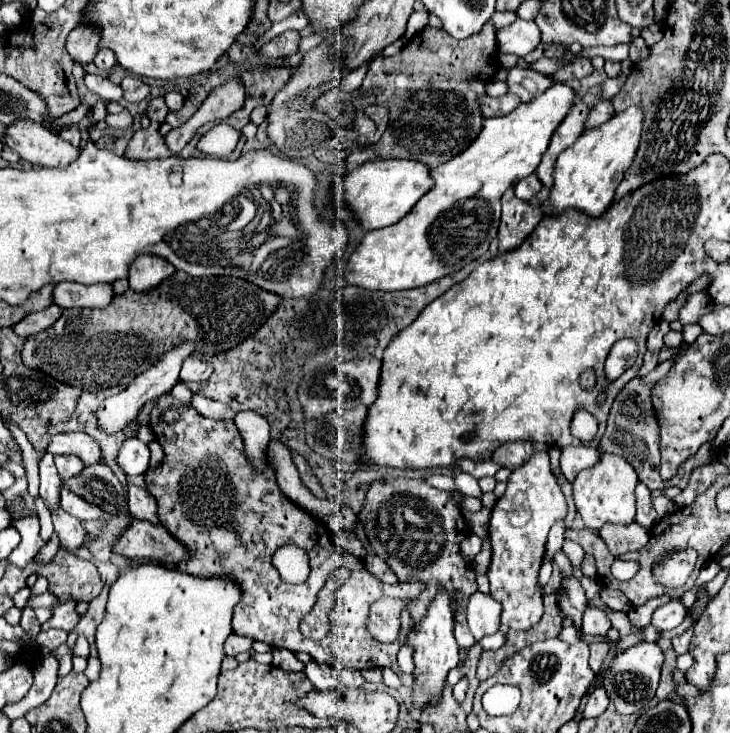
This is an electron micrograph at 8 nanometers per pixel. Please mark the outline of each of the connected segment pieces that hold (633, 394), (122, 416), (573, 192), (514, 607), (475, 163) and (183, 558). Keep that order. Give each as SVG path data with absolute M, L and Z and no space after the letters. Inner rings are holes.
M634 377L616 395L616 399L612 403L612 409L610 409L610 417L608 417L608 429L602 437L600 451L616 453L616 455L624 457L628 463L632 463L632 467L638 473L638 479L642 483L646 483L646 487L650 487L652 491L674 487L674 485L684 489L688 485L690 471L694 467L710 463L714 459L714 447L712 447L712 441L708 441L708 445L702 445L700 455L694 455L692 459L686 461L684 477L674 477L670 481L664 481L660 477L660 473L658 473L658 469L660 469L660 425L656 423L656 411L654 411L654 405L652 405L652 385L646 385L644 377Z
M190 341L180 343L176 349L168 351L154 367L150 367L146 373L138 375L138 377L132 381L132 385L128 385L122 393L118 393L118 395L106 399L106 401L100 405L98 413L96 413L96 415L98 415L98 421L100 421L100 427L104 427L108 433L120 431L120 429L126 427L126 423L130 423L130 421L138 415L138 411L140 411L148 401L152 401L154 397L160 397L162 393L168 393L168 391L174 387L174 383L178 381L178 373L180 373L182 361L184 361L192 351L194 351L194 345L192 345Z
M640 105L628 107L626 111L616 113L604 125L588 129L584 135L580 135L580 139L574 145L562 151L554 169L550 213L562 213L568 207L576 207L592 217L602 215L606 207L612 203L616 187L620 185L626 169L630 169L632 157L636 157L642 131L644 131L644 111L640 109Z
M534 453L520 469L510 473L506 485L508 489L496 501L490 517L488 537L492 543L492 563L486 575L490 579L490 597L502 603L500 621L510 629L528 631L544 613L538 571L544 561L546 535L556 521L566 517L568 505L548 453Z
M554 83L512 113L486 119L484 129L464 153L432 169L436 185L404 219L364 235L348 259L344 279L364 289L414 289L456 273L470 261L482 257L490 241L498 235L500 197L510 185L536 171L540 157L550 145L552 133L572 109L574 99L576 93L572 87Z
M132 521L128 531L116 541L114 553L130 559L152 559L162 565L184 567L188 561L188 549L164 529L164 525L152 525L150 521Z

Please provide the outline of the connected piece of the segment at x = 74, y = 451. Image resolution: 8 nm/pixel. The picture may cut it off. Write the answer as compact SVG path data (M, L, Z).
M60 433L54 435L48 443L48 453L52 455L76 455L84 465L102 463L102 449L96 439L86 433Z

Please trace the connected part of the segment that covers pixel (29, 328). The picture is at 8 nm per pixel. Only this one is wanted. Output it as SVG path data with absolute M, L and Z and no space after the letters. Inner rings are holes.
M50 305L50 307L44 309L44 311L30 313L28 317L24 317L24 319L14 327L14 331L16 331L18 335L26 335L26 337L28 337L28 335L36 335L36 333L40 333L40 331L52 327L54 321L60 317L62 311L64 311L64 309L60 309L60 305Z

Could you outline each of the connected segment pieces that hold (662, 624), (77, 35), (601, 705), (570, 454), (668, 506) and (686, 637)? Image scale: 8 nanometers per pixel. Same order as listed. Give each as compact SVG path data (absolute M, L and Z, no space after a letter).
M670 601L670 603L658 607L658 609L652 613L652 625L654 625L656 629L662 629L662 631L664 631L664 629L674 629L674 627L678 627L678 625L684 621L686 613L688 613L688 609L686 609L682 603Z
M76 25L66 39L66 49L72 59L80 65L86 65L94 59L100 43L100 29L92 29L92 25Z
M598 687L592 695L590 695L590 699L588 699L588 703L586 703L586 709L584 709L584 717L598 717L600 713L604 713L604 709L608 707L608 693L606 693L606 689L604 687Z
M568 445L562 449L562 455L560 455L560 469L562 469L562 475L572 481L582 469L588 469L592 465L596 465L596 461L600 459L600 451L598 449L592 449L592 447L586 447L586 445Z
M656 497L654 501L652 501L652 505L654 505L654 509L656 509L656 513L658 513L658 517L662 519L662 517L666 517L668 513L673 512L674 503L670 501L668 497Z
M692 623L692 627L690 627L688 631L684 631L682 635L678 635L678 637L674 637L674 639L672 639L672 647L674 647L676 655L682 655L682 653L686 653L686 651L688 651L688 645L690 645L692 635L694 635L694 623Z

